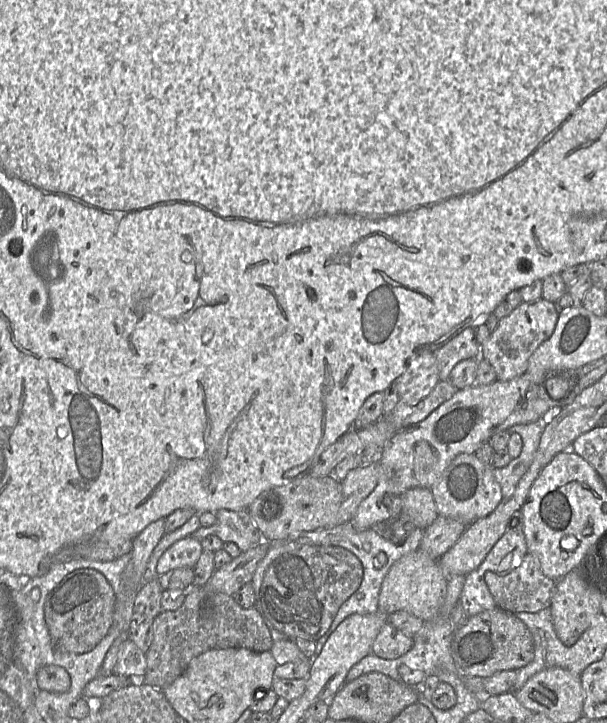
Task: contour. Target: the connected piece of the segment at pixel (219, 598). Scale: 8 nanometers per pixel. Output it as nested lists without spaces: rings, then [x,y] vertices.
[[[192,586],[177,610],[161,611],[156,616],[142,681],[162,691],[182,675],[192,659],[208,650],[246,648],[253,652],[267,652],[273,642],[266,621],[255,607],[244,609],[233,596],[214,592],[205,586]]]

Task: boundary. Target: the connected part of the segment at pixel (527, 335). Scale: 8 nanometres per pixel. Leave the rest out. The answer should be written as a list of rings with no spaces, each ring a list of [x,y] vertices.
[[[544,298],[536,302],[522,302],[509,315],[499,320],[496,329],[481,345],[480,358],[495,370],[498,381],[508,381],[527,371],[529,359],[534,351],[553,334],[559,312],[553,302]]]

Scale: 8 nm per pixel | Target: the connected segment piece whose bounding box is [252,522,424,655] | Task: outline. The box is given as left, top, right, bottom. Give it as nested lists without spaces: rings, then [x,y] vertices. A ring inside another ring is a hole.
[[[346,522],[330,529],[320,529],[311,532],[302,532],[289,536],[285,540],[272,542],[266,556],[259,562],[252,583],[255,589],[256,599],[259,599],[259,592],[262,590],[262,582],[266,577],[267,570],[273,561],[289,553],[300,552],[308,545],[318,545],[326,550],[334,549],[334,552],[348,551],[353,554],[363,568],[363,579],[358,590],[339,608],[329,630],[316,641],[316,655],[321,652],[321,645],[326,643],[329,636],[335,631],[339,624],[354,614],[372,614],[378,612],[379,594],[382,582],[389,571],[389,568],[403,556],[417,551],[420,548],[424,537],[424,530],[414,528],[402,544],[396,544],[391,539],[384,538],[377,529],[357,530],[350,523]]]

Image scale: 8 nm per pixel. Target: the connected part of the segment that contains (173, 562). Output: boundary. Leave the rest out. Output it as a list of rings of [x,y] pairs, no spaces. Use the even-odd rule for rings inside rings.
[[[192,536],[179,540],[160,557],[156,572],[158,575],[163,575],[177,568],[187,567],[193,569],[203,550],[199,540]]]

